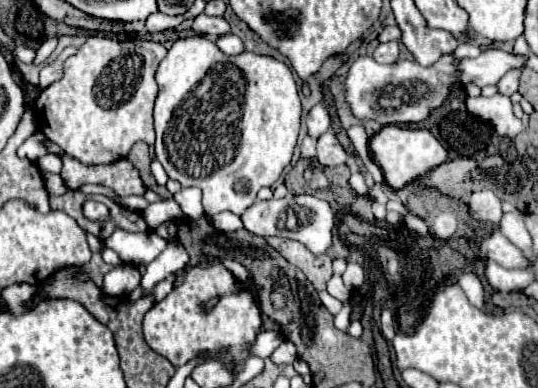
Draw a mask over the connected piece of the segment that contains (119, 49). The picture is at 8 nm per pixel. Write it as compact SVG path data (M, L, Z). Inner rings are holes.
M89 36L85 44L79 46L77 54L69 56L63 64L61 80L53 82L45 90L41 90L35 100L37 108L37 126L39 130L55 142L65 154L77 158L83 164L109 164L121 160L129 154L131 146L139 140L153 144L153 102L157 96L155 70L157 64L165 58L167 48L157 42L147 40L115 40L107 36Z

